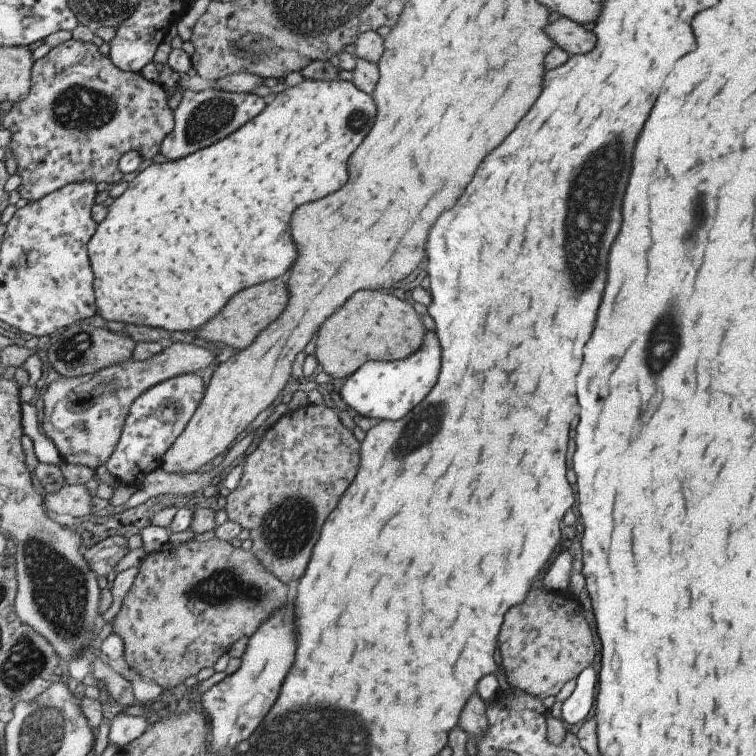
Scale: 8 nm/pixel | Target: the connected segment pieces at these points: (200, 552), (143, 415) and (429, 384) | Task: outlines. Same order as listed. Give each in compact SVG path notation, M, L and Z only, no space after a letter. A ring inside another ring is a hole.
M214 537L208 541L198 542L196 540L186 541L180 545L173 545L171 542L166 543L161 550L147 554L140 563L139 572L136 575L131 589L122 600L120 611L113 620L112 633L118 634L124 642L123 656L130 669L145 680L150 680L159 684L163 688L174 688L182 684L186 678L196 676L202 668L213 667L218 658L228 653L232 644L240 640L242 636L249 638L254 634L263 620L273 615L276 609L282 604L288 602L288 585L276 578L268 569L265 569L259 562L258 558L250 551L235 548L231 543Z
M198 373L178 375L142 393L129 408L118 444L105 464L106 468L124 485L137 487L142 484L145 476L157 469L163 463L166 452L174 441L182 434L186 425L192 419L205 393L202 377ZM168 404L180 404L182 411L174 422L165 423L160 415Z
M426 332L424 344L414 352L414 356L396 362L365 362L341 386L341 397L350 406L349 411L354 410L362 416L381 420L404 418L416 404L420 404L428 396L428 392L436 384L440 372L440 354L432 346L440 346L438 338L434 332Z

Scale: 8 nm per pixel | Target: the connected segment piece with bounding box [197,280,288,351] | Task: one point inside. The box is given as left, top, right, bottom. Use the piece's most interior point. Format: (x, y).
(250, 311)

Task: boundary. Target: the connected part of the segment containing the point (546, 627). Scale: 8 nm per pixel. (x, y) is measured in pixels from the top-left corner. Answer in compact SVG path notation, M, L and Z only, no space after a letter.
M534 582L530 588L530 594L522 604L516 608L510 608L504 616L504 624L500 630L500 642L498 642L498 652L502 658L507 682L518 689L526 691L532 696L544 699L546 696L556 696L562 686L576 678L578 674L588 668L596 660L596 648L594 648L594 636L592 630L582 616L580 604L566 594L556 594L556 592L546 592L540 588L540 582Z

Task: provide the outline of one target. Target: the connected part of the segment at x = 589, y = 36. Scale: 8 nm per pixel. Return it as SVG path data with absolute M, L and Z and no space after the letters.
M558 18L556 22L550 22L546 26L546 32L548 32L548 38L568 54L590 52L590 48L594 48L596 44L594 34L590 30L586 30L584 26L578 26L568 18Z

